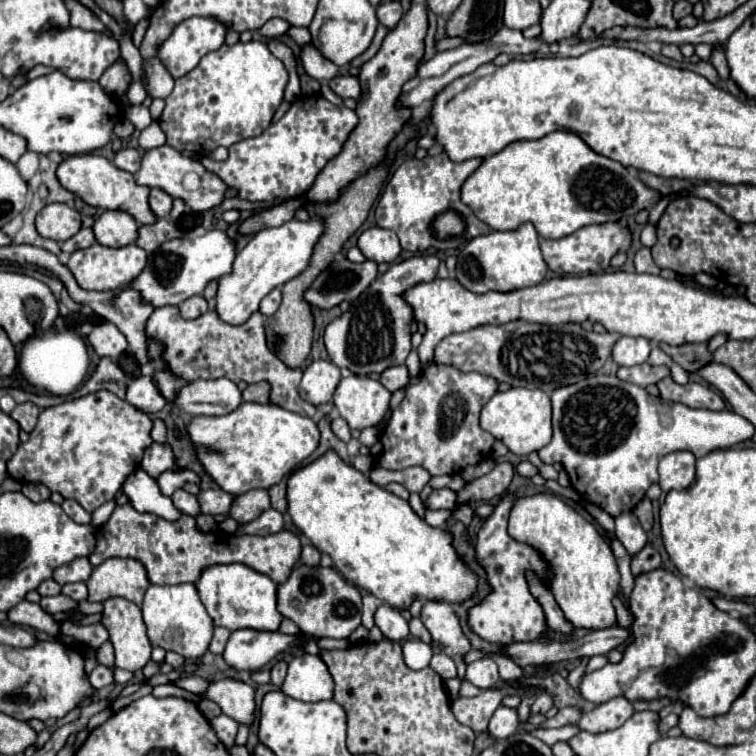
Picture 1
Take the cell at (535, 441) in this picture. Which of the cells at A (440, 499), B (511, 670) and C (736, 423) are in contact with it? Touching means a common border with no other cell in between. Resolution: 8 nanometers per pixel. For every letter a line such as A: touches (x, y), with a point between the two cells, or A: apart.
A: apart
B: apart
C: touches (551, 423)

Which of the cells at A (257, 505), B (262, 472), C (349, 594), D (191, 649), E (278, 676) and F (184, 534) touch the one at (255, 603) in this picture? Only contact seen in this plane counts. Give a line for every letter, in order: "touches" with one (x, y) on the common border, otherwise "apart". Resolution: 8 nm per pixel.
A: apart
B: apart
C: touches (276, 603)
D: touches (203, 605)
E: apart
F: touches (243, 564)

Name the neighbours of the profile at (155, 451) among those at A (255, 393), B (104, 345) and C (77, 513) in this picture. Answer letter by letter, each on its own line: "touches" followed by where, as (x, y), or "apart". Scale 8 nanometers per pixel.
A: apart
B: apart
C: apart

